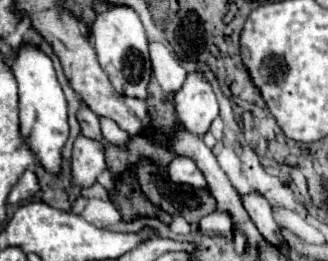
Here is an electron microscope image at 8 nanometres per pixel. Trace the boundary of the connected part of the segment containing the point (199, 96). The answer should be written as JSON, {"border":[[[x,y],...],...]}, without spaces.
{"border":[[[200,72],[188,74],[184,86],[174,96],[174,108],[178,122],[188,132],[198,136],[204,136],[218,116],[218,104],[212,86]]]}

